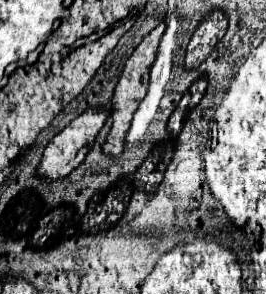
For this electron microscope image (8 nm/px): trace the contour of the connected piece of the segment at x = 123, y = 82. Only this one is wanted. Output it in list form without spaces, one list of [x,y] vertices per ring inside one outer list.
[[[160,22],[140,44],[138,48],[134,50],[134,54],[128,58],[126,66],[122,68],[122,74],[120,74],[120,80],[114,88],[114,96],[112,96],[112,128],[110,128],[110,134],[102,146],[104,154],[106,156],[120,156],[124,152],[124,132],[130,128],[130,120],[132,120],[132,114],[136,112],[140,100],[146,96],[146,88],[148,88],[148,70],[156,58],[156,50],[158,50],[158,42],[160,42],[160,36],[164,34],[164,22]]]

